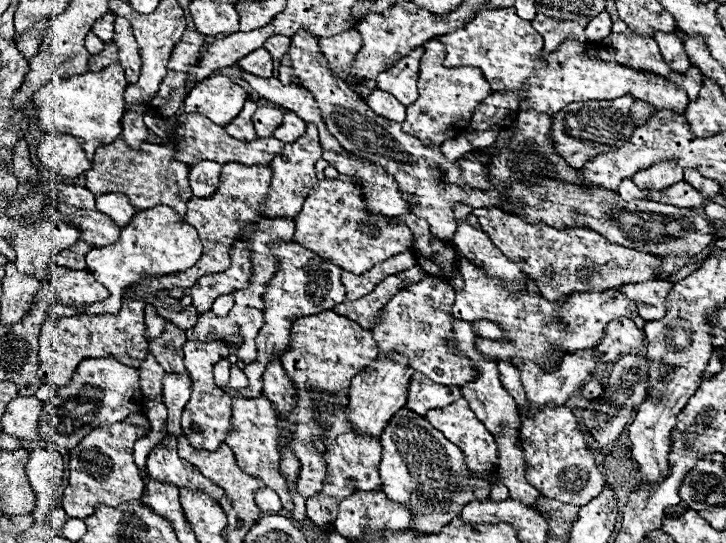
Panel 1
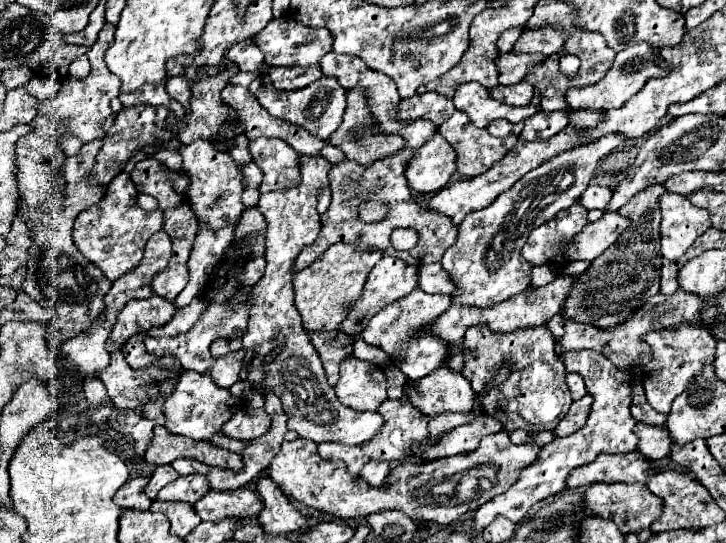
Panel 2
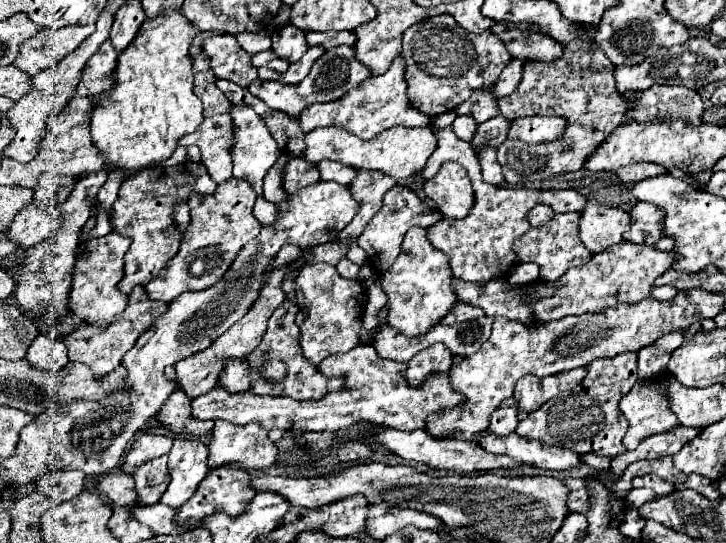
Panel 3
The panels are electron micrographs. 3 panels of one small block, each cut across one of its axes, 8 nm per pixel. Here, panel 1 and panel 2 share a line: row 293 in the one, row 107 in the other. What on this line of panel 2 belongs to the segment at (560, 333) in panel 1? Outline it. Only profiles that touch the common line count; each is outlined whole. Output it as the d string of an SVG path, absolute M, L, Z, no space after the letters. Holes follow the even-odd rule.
M636 44L636 46L630 46L616 54L614 66L608 70L608 74L600 82L592 84L592 86L584 86L584 88L570 88L566 92L566 96L568 96L566 102L572 108L602 108L602 110L620 108L626 100L630 100L630 96L634 96L646 84L646 80L668 76L668 72L670 72L670 68L664 66L662 60L654 58L650 44ZM480 82L460 84L452 102L458 110L466 112L468 118L480 128L488 126L492 120L498 120L498 118L506 118L516 124L538 112L538 108L534 108L534 106L522 106L522 108L506 106L506 104L490 98L488 90Z

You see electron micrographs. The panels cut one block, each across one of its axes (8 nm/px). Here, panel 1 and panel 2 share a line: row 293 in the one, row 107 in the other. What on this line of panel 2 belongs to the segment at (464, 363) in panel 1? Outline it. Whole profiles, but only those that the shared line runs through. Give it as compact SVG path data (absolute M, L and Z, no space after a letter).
M436 92L416 94L416 96L406 98L398 104L398 118L400 120L428 118L434 122L434 126L440 126L452 112L454 112L452 100L448 100Z

